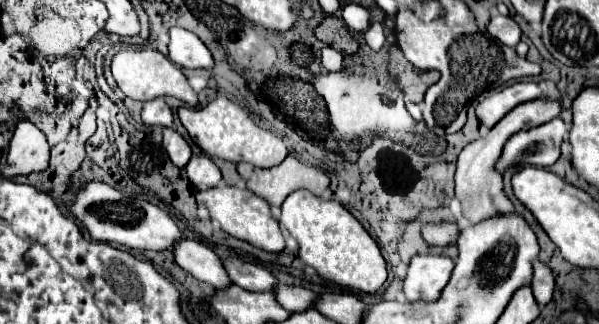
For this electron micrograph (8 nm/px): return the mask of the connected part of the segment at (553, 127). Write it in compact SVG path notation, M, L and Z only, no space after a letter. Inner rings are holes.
M557 117L529 131L519 131L519 135L511 135L503 147L499 163L495 163L495 171L503 175L505 169L517 161L531 161L537 163L537 167L553 165L561 155L559 147L565 131L565 123Z

